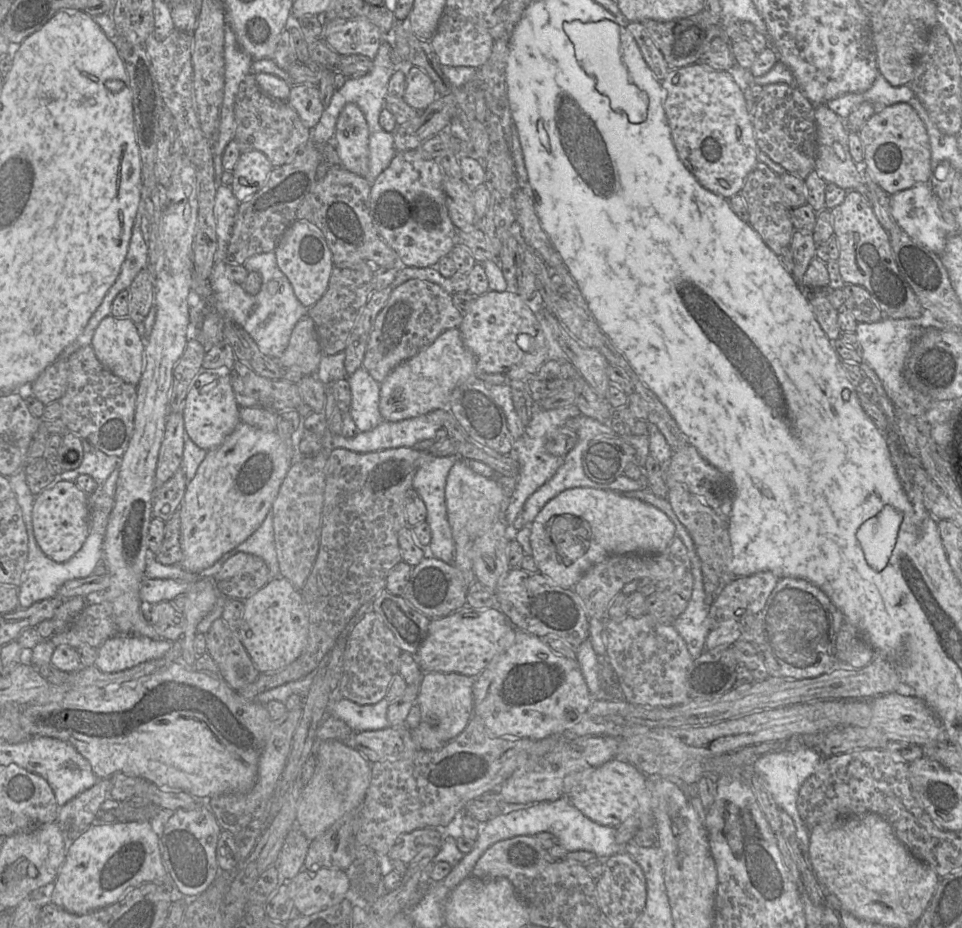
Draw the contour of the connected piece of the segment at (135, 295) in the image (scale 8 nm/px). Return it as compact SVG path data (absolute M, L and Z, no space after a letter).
M150 268L142 269L128 288L128 318L134 323L143 323L154 305L155 286Z

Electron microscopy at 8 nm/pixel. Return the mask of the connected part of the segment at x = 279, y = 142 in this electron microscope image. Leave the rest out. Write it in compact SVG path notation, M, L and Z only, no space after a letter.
M248 73L239 85L234 115L236 122L234 140L240 152L260 151L268 158L273 168L290 162L310 140L310 130L303 125L297 112L287 101L267 95L257 84L254 74Z

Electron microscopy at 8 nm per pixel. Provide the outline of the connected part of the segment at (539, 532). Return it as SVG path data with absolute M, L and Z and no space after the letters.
M577 487L562 491L545 504L530 525L531 557L538 572L564 589L573 589L580 578L595 564L611 555L659 554L675 537L675 526L658 508L636 498L628 498L610 489Z

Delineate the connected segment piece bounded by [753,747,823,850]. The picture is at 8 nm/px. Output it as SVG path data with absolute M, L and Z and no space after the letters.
M806 747L796 750L778 750L759 756L753 763L753 771L758 774L776 805L787 812L794 822L796 836L802 843L803 849L808 850L810 829L801 819L797 809L797 797L804 781L819 767L823 756L814 748Z

